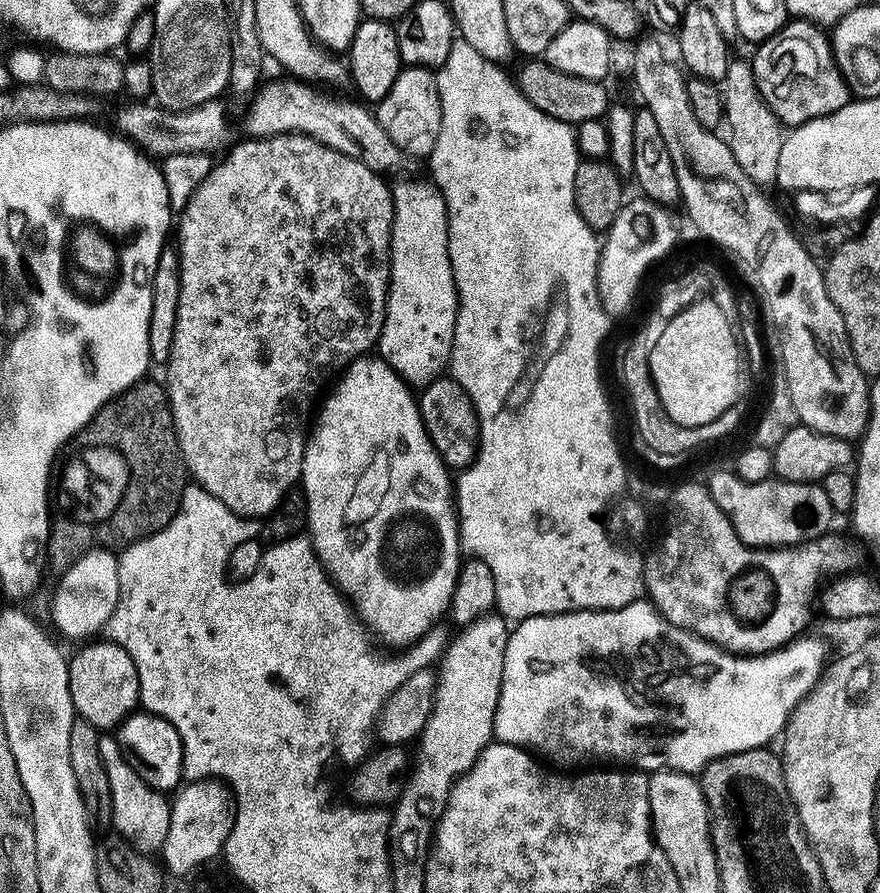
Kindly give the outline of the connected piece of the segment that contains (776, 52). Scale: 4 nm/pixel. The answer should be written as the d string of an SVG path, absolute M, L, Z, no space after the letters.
M793 19L778 35L759 45L755 52L756 57L751 57L750 63L754 70L756 85L766 106L770 106L770 110L774 110L774 114L785 129L801 128L802 125L809 124L811 120L838 114L838 110L853 103L854 93L848 87L846 78L840 73L829 33L821 25L811 24L808 20Z

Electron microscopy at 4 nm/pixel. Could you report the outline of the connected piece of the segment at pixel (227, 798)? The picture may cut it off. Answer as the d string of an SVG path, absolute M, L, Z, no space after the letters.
M197 780L181 787L171 801L169 838L162 851L163 867L171 875L173 872L176 876L188 876L195 868L210 863L223 853L235 821L236 806L227 784L219 780Z

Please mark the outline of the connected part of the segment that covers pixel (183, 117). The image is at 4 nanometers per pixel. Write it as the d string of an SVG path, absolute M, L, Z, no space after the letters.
M211 100L209 104L193 108L191 112L169 112L148 102L128 102L117 114L114 128L125 140L131 140L152 158L190 152L216 154L232 136L232 128L228 125L228 116L222 105L220 100Z

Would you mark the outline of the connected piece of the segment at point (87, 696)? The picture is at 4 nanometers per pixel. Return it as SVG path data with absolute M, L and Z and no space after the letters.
M100 642L81 647L84 649L76 657L71 657L68 665L70 692L74 698L77 717L90 723L101 733L108 734L119 729L141 707L140 675L134 658L130 658L130 654L122 650L122 646L111 642L96 643Z

